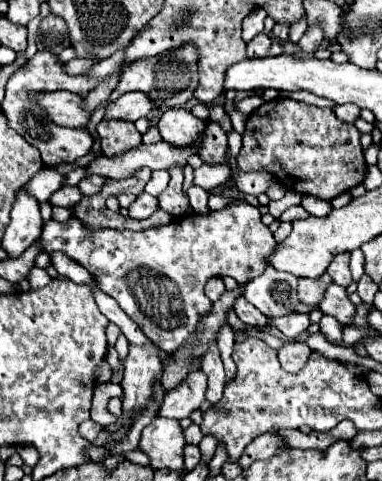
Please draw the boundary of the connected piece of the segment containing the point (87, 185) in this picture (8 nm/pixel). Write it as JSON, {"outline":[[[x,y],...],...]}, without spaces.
{"outline":[[[85,175],[79,183],[79,189],[83,195],[97,195],[101,191],[101,187],[105,185],[105,177],[99,175]]]}

